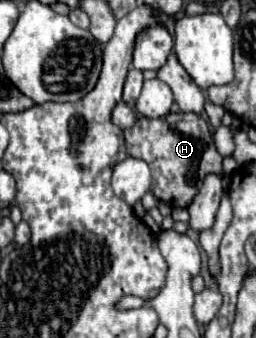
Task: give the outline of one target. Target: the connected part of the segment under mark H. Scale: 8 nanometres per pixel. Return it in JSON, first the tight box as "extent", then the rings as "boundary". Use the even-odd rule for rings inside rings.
{"extent":[124,113,222,207],"boundary":[[[168,113],[166,117],[138,117],[134,127],[124,129],[126,151],[142,159],[152,171],[152,193],[170,207],[188,207],[206,173],[222,175],[222,155],[216,151],[208,123],[196,113]]]}

